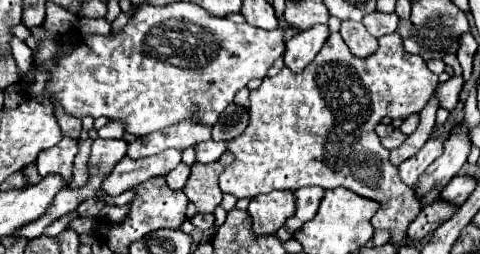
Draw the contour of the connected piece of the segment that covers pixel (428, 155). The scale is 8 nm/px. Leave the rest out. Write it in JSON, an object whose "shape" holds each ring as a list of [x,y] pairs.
{"shape":[[[431,138],[415,156],[411,156],[399,166],[401,180],[409,184],[409,188],[415,188],[419,178],[425,174],[425,168],[429,168],[429,164],[433,164],[433,160],[441,156],[441,152],[443,152],[443,138]]]}

